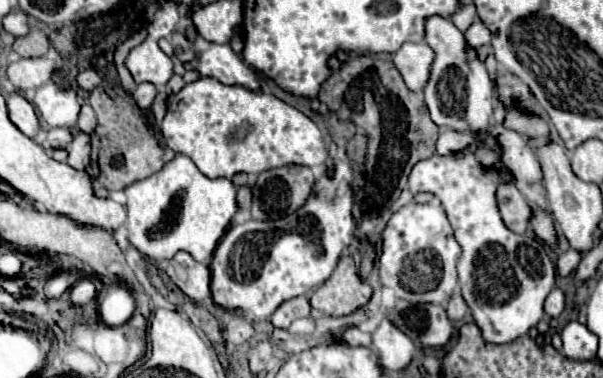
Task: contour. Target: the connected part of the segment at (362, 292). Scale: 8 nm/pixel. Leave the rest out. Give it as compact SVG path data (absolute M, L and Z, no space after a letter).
M349 255L339 257L339 263L327 283L315 289L309 303L323 315L349 315L357 307L365 305L371 297L371 287L361 281L357 265Z

